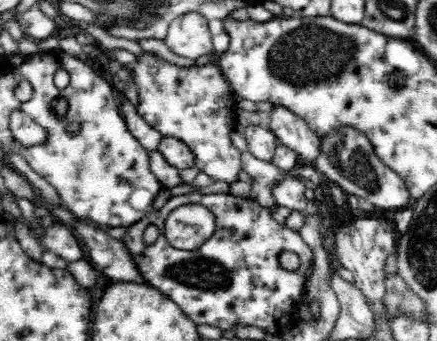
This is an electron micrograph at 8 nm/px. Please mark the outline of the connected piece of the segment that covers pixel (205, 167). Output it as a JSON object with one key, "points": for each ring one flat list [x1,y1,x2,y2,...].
{"points":[[153,52,136,55,130,69,136,92,137,112,162,137,182,140,194,154,194,165,214,180,237,180,241,171,241,152,232,144,230,133,236,124,236,105,230,100,232,89,216,65,181,67]]}

